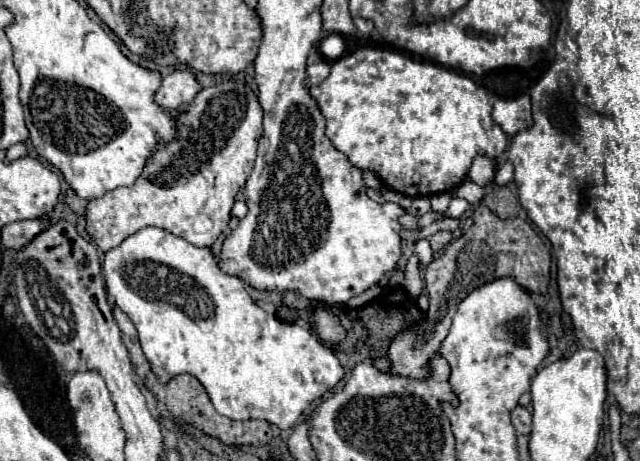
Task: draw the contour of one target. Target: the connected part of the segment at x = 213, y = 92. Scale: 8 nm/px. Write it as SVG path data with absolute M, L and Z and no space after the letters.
M228 80L228 82L220 82L220 84L214 84L210 88L204 88L186 108L184 108L184 114L180 118L180 124L178 124L178 130L180 130L180 136L168 144L162 144L158 146L158 150L154 152L154 156L148 160L142 176L136 180L134 186L128 186L128 188L116 188L112 192L106 192L102 198L94 198L88 202L88 208L86 208L86 230L88 234L94 238L94 242L98 244L98 248L102 252L108 252L110 248L118 246L124 238L128 238L130 234L146 228L146 226L156 226L156 228L162 228L174 236L180 236L184 240L188 240L190 244L194 246L212 246L216 242L216 238L222 234L222 230L228 226L230 218L232 218L232 206L234 206L234 198L236 194L246 186L246 178L250 176L250 170L254 168L254 160L256 160L256 148L258 148L258 138L262 136L262 106L258 102L258 96L254 94L252 88L246 86L244 90L244 82L238 82L238 80Z

